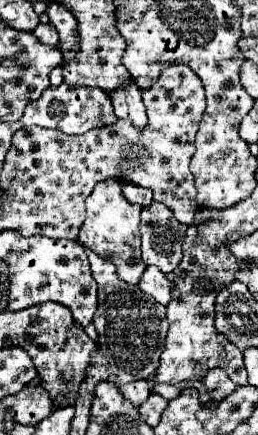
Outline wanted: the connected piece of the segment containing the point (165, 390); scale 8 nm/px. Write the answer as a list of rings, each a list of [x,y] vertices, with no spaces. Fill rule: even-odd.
[[[154,385],[154,393],[162,395],[166,401],[172,401],[182,389],[188,389],[188,385]]]

